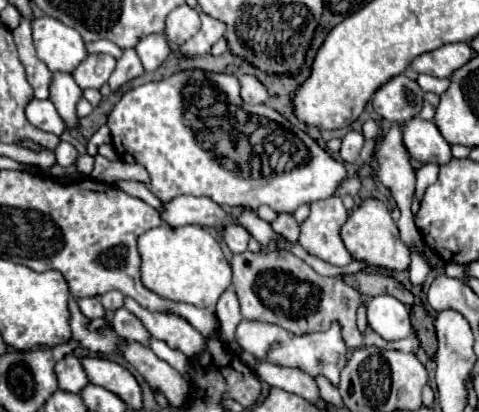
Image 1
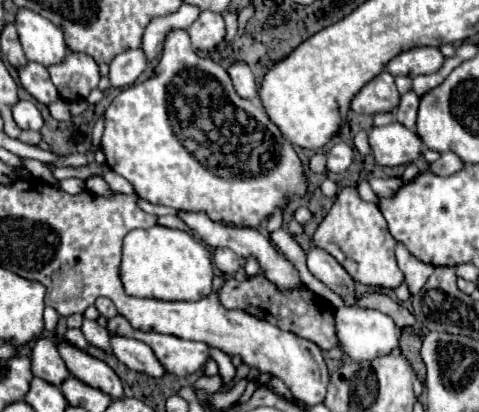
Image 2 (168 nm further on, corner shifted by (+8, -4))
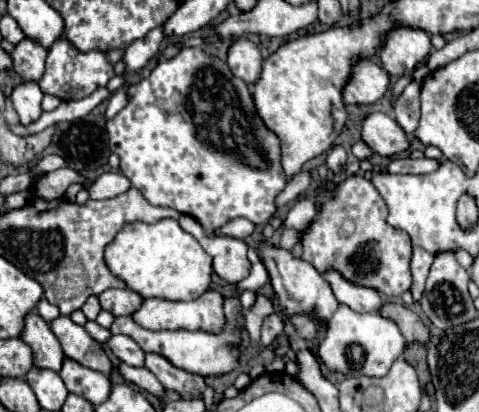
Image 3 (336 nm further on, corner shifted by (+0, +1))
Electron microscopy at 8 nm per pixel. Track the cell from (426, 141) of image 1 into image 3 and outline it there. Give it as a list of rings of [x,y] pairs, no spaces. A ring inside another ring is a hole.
[[[370,113],[362,123],[364,143],[382,157],[392,157],[410,147],[404,129],[386,113]]]

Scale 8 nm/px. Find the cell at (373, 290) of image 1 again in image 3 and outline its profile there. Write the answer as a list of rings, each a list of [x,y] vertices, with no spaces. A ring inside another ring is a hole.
[[[384,303],[384,305],[380,307],[380,315],[392,319],[392,321],[400,327],[400,331],[402,331],[402,335],[406,337],[408,343],[412,343],[412,341],[428,343],[430,331],[428,331],[426,325],[422,323],[422,319],[420,319],[414,311],[410,311],[408,307],[398,305],[398,303]]]

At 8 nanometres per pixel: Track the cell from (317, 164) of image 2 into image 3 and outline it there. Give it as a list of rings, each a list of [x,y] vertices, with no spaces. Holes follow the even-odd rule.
[[[300,171],[298,175],[294,175],[292,181],[288,181],[288,185],[284,187],[284,191],[276,197],[278,207],[286,205],[286,203],[290,203],[294,199],[298,199],[310,187],[310,183],[312,183],[312,173],[310,171]]]

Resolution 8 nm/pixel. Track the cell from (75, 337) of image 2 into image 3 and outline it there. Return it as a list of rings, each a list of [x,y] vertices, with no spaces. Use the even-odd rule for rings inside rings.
[[[88,321],[88,323],[84,325],[84,329],[86,329],[86,331],[90,333],[90,337],[96,339],[98,343],[106,343],[106,339],[108,339],[108,335],[110,335],[110,331],[104,329],[104,327],[100,327],[96,321]]]

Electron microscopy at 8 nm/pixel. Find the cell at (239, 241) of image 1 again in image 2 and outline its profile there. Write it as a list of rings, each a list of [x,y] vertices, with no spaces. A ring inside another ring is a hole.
[[[216,248],[212,260],[214,260],[214,266],[226,276],[234,276],[242,264],[242,260],[230,248]]]

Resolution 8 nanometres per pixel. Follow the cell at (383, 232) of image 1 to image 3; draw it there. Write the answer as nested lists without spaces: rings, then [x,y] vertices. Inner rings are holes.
[[[360,175],[346,177],[338,185],[336,197],[320,207],[308,233],[302,235],[302,259],[312,263],[320,273],[324,273],[328,267],[334,267],[356,285],[372,287],[390,297],[402,295],[412,285],[412,243],[404,231],[388,225],[386,217],[388,205],[376,187]]]

